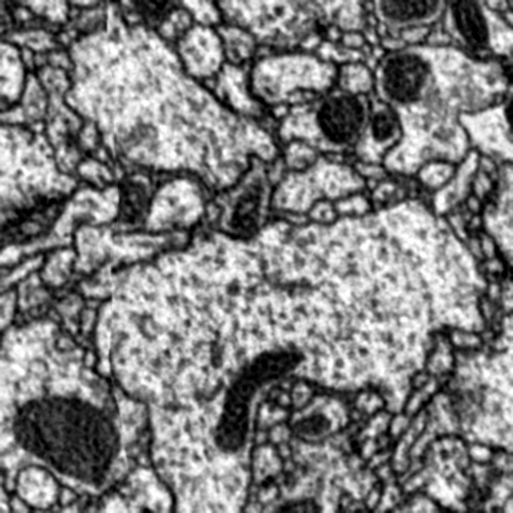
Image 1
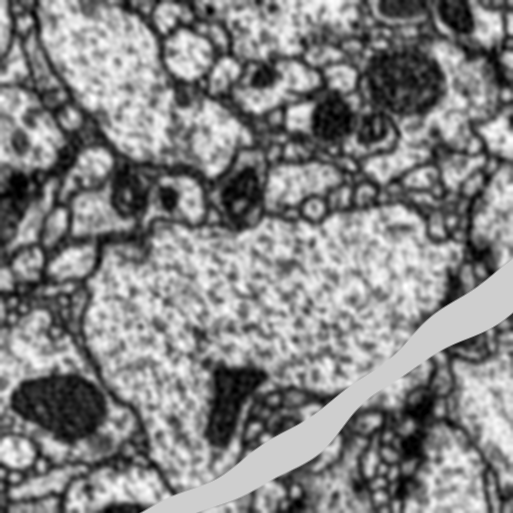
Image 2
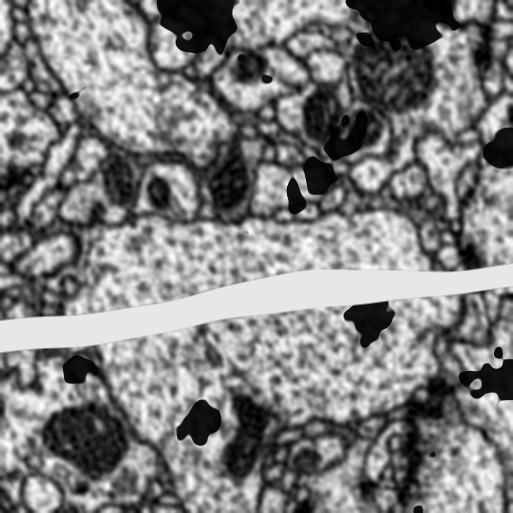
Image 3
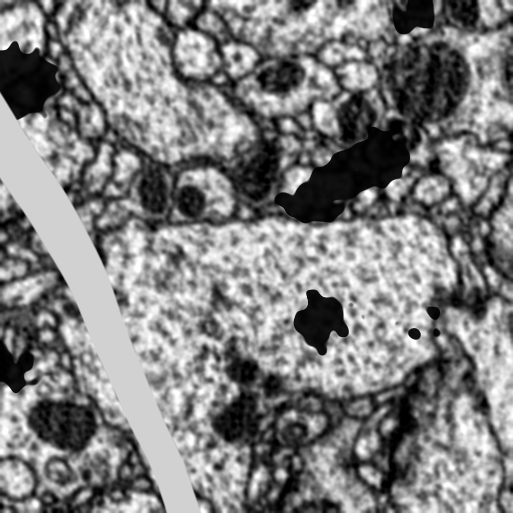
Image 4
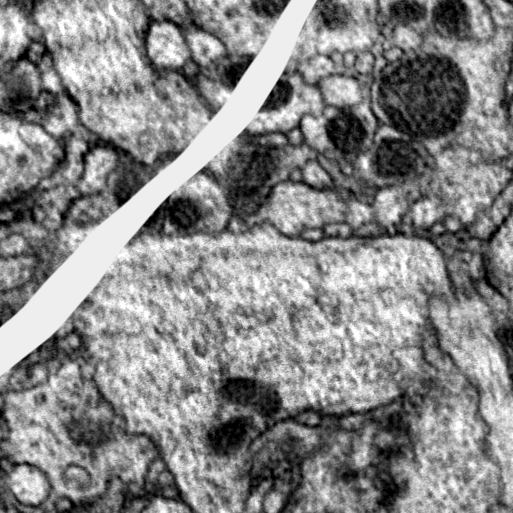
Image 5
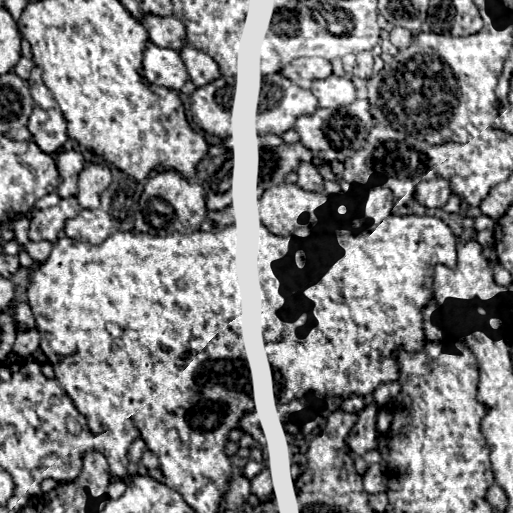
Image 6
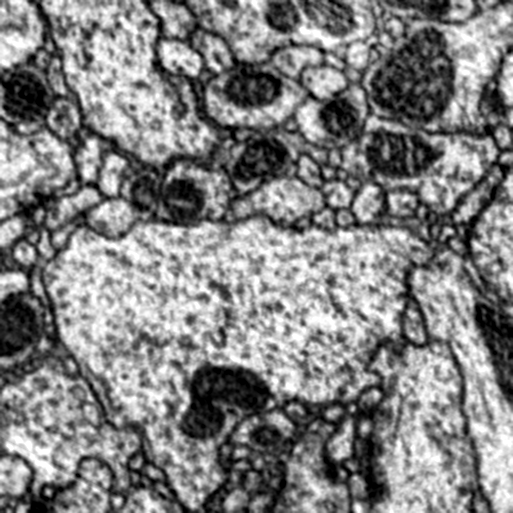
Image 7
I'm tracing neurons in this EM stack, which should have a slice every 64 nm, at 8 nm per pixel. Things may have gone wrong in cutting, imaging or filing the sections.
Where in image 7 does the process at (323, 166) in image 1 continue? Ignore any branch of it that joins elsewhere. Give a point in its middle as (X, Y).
(284, 200)

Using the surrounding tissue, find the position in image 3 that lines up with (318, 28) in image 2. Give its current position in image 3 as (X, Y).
(306, 17)

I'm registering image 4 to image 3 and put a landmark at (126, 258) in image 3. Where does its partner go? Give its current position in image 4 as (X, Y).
(161, 264)

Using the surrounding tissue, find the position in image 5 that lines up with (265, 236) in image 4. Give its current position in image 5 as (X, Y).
(257, 253)

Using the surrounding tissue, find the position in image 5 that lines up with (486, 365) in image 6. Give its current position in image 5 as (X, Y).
(484, 384)

